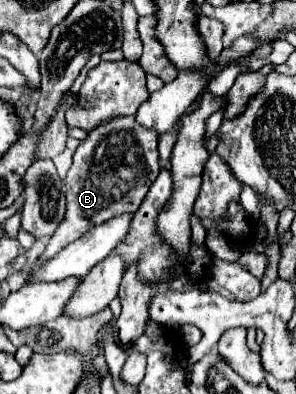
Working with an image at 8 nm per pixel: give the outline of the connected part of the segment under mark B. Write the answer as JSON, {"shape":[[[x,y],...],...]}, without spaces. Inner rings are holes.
{"shape":[[[135,117],[111,119],[111,123],[91,131],[75,151],[73,165],[67,173],[67,219],[63,219],[59,231],[55,231],[55,235],[49,239],[47,251],[41,259],[47,259],[47,255],[55,255],[55,251],[61,251],[75,239],[83,237],[91,227],[105,223],[115,215],[135,213],[161,171],[157,143],[159,131],[139,125]],[[131,157],[139,157],[137,163],[131,163]],[[103,167],[113,169],[103,171]]]}

